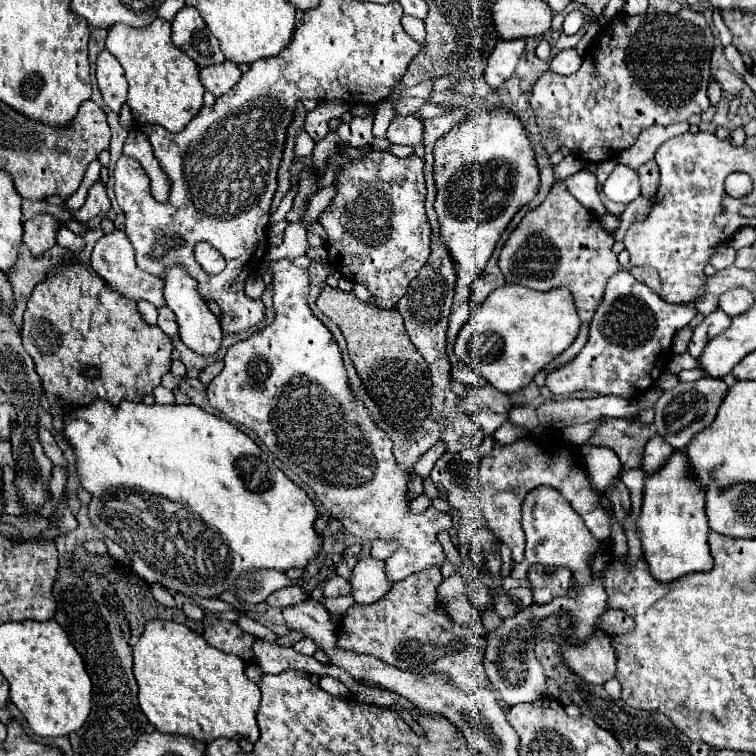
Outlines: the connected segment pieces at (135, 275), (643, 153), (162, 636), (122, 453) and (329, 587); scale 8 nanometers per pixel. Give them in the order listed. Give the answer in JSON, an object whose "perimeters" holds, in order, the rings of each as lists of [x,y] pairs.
{"perimeters":[[[[113,231],[109,235],[103,235],[97,243],[95,243],[95,249],[93,249],[93,255],[91,255],[91,267],[97,271],[97,275],[101,275],[109,285],[111,289],[115,289],[117,293],[133,299],[133,301],[151,301],[157,309],[165,305],[165,297],[163,297],[163,279],[151,275],[151,273],[145,273],[145,271],[139,271],[137,269],[137,261],[135,261],[135,249],[129,241],[129,237],[125,235],[125,231]]],[[[687,121],[673,123],[673,125],[667,125],[667,127],[659,127],[659,125],[649,127],[639,135],[635,147],[627,149],[625,153],[621,153],[617,161],[623,163],[623,165],[631,165],[631,169],[637,171],[641,165],[645,165],[647,161],[653,159],[653,155],[657,153],[657,149],[665,141],[669,141],[669,139],[673,139],[677,135],[683,135],[687,131],[689,131],[689,123]]],[[[147,621],[139,643],[133,647],[133,675],[139,685],[139,705],[159,733],[181,733],[207,743],[219,737],[235,741],[245,737],[251,743],[259,739],[255,717],[261,703],[261,691],[253,681],[247,679],[243,659],[211,647],[187,625],[175,621]]],[[[103,399],[93,401],[85,407],[69,407],[63,417],[63,437],[73,449],[73,455],[77,459],[77,477],[81,489],[89,491],[91,503],[87,505],[87,515],[105,537],[113,539],[117,545],[121,545],[131,559],[131,567],[139,577],[143,577],[147,583],[163,583],[167,589],[173,589],[181,595],[199,595],[207,599],[219,599],[221,593],[229,591],[235,585],[235,579],[241,573],[257,571],[257,569],[275,569],[275,571],[287,571],[291,567],[307,567],[311,559],[321,549],[321,539],[313,531],[313,521],[317,519],[317,509],[313,501],[307,497],[307,493],[297,487],[283,471],[275,467],[275,463],[253,443],[249,435],[239,431],[235,425],[231,425],[225,419],[219,419],[201,407],[189,403],[189,405],[145,405],[145,403],[133,403],[123,399],[121,405],[111,405]]],[[[333,577],[323,585],[323,593],[325,595],[349,595],[351,593],[351,585],[343,577]]]]}

